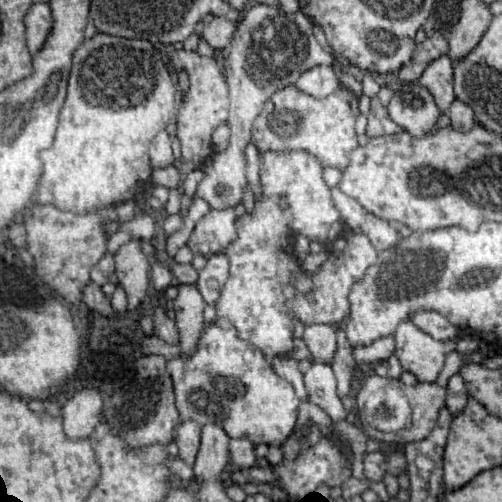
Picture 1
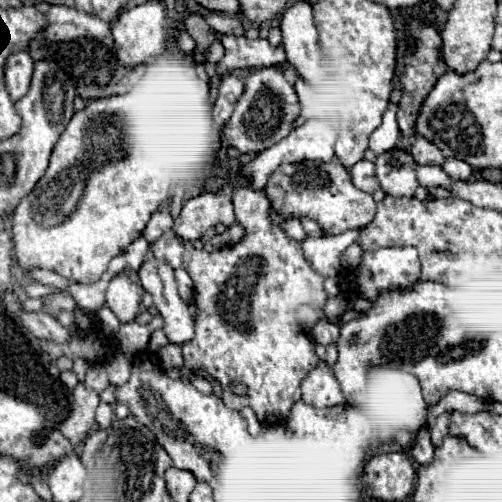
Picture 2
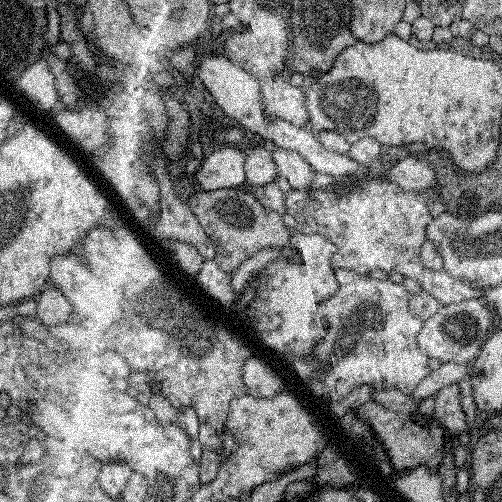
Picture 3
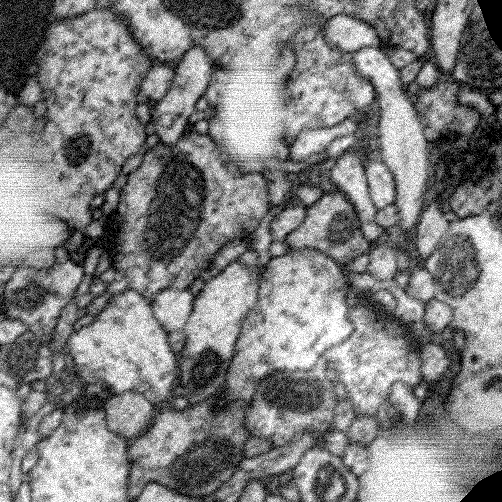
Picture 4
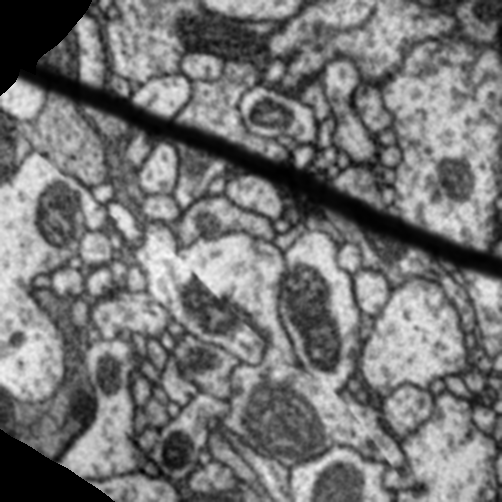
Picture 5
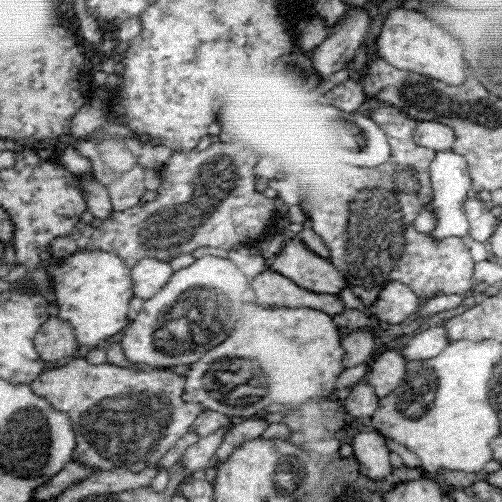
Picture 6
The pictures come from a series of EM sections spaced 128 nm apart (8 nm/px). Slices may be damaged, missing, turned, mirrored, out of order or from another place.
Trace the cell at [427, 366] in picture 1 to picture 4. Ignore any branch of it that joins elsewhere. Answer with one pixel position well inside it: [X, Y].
[218, 312]

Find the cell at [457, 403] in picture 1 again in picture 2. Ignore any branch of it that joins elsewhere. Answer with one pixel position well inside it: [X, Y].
[439, 430]

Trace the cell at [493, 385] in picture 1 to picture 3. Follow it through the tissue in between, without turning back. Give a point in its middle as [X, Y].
[416, 442]

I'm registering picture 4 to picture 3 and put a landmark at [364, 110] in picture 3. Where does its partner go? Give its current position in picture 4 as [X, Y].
[464, 293]

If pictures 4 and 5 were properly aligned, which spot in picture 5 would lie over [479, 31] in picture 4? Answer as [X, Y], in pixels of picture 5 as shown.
[60, 57]

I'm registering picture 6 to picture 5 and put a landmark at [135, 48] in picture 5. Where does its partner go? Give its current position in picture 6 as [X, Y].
[501, 167]

